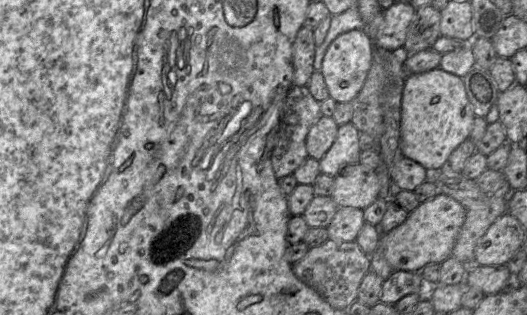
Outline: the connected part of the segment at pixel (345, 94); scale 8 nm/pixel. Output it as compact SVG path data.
M353 29L340 34L331 42L322 61L329 96L337 103L352 102L361 90L372 66L375 45L364 29Z

